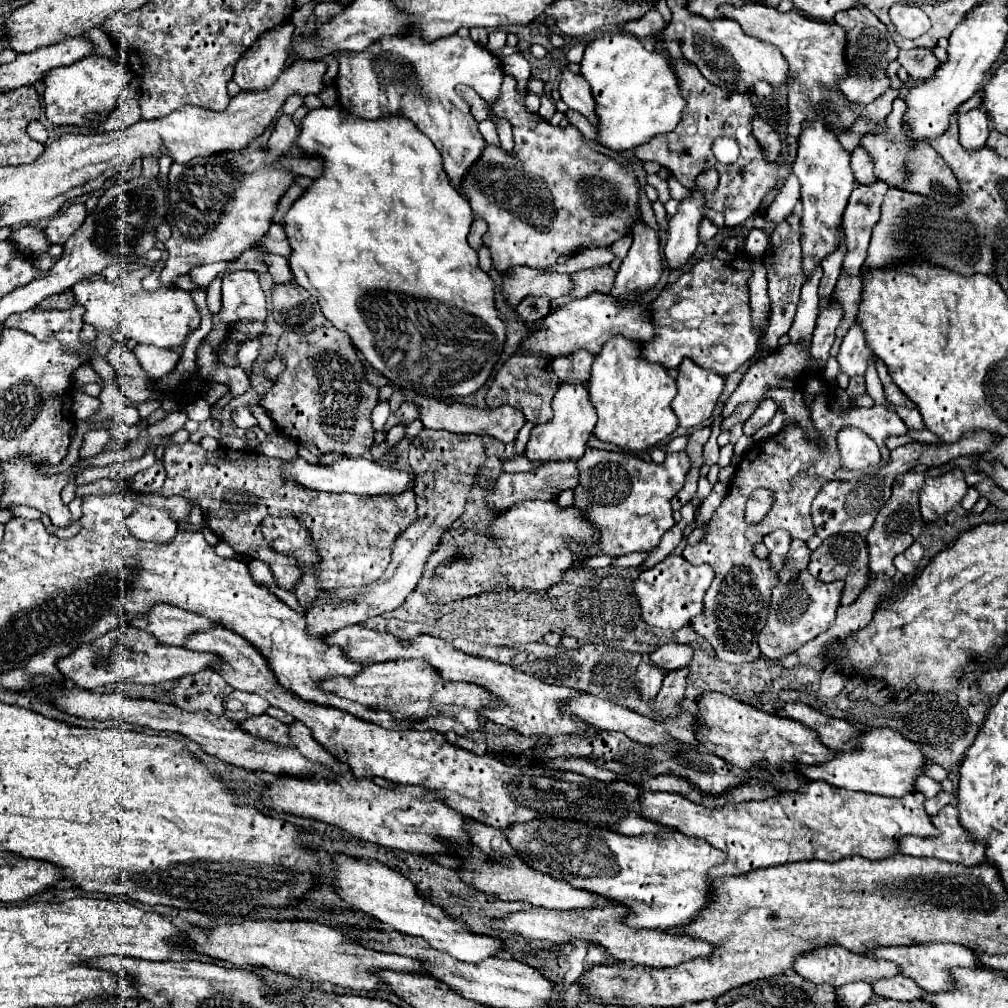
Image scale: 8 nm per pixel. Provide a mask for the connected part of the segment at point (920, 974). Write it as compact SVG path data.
M943 942L915 944L915 946L879 946L879 948L873 948L873 950L865 952L863 956L869 956L873 960L889 960L889 962L897 964L903 976L911 978L915 984L919 984L927 992L951 990L953 984L951 984L949 970L953 966L961 966L961 968L979 966L979 960L975 960L973 952L967 952L967 948L963 948L959 944L943 944Z

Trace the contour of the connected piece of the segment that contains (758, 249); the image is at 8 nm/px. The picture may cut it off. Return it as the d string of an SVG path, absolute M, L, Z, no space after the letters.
M751 230L747 236L747 242L745 242L745 250L751 256L763 256L767 250L767 244L769 244L767 234L763 234L761 230Z

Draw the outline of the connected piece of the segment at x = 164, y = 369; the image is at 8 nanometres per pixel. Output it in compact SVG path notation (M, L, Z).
M135 346L135 356L141 364L141 368L145 370L147 378L151 382L159 382L161 378L165 378L175 366L177 366L177 354L173 350L165 350L165 348L157 348L157 346Z

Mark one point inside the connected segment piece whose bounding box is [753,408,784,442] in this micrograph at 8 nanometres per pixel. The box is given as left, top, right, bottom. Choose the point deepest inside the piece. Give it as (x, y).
(775, 425)

